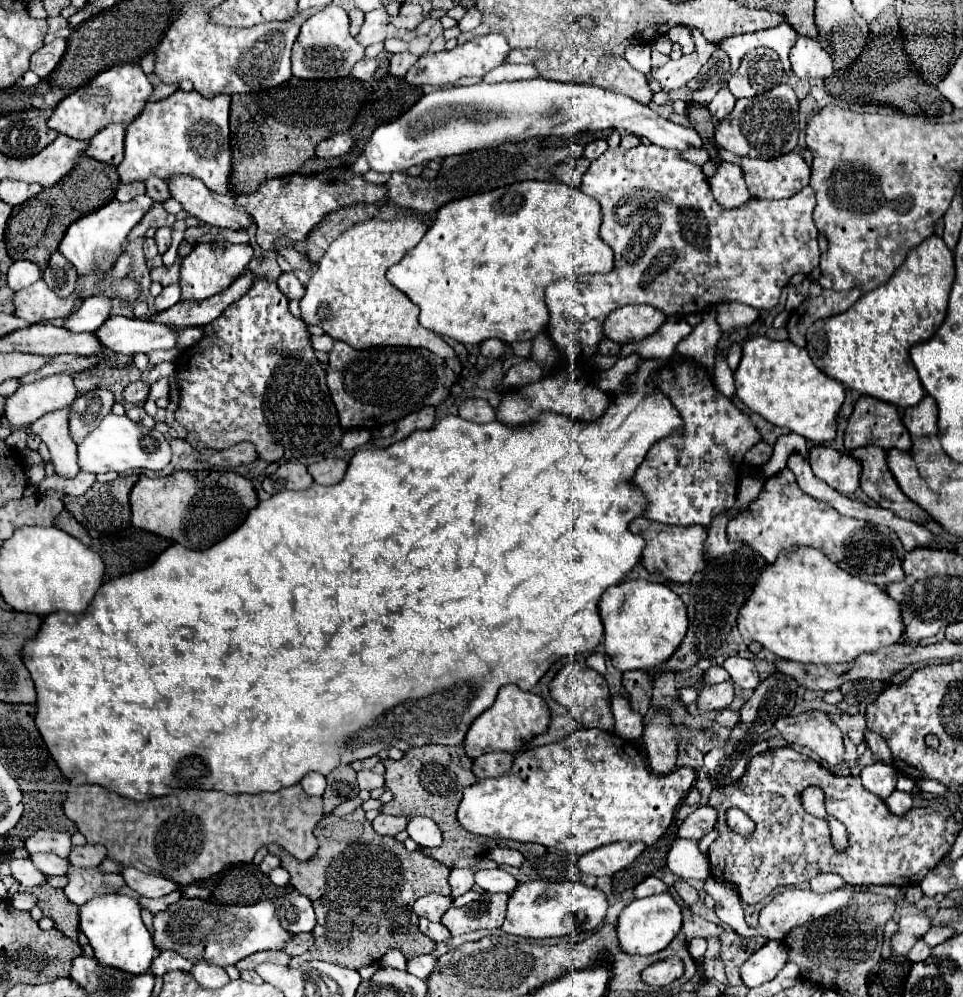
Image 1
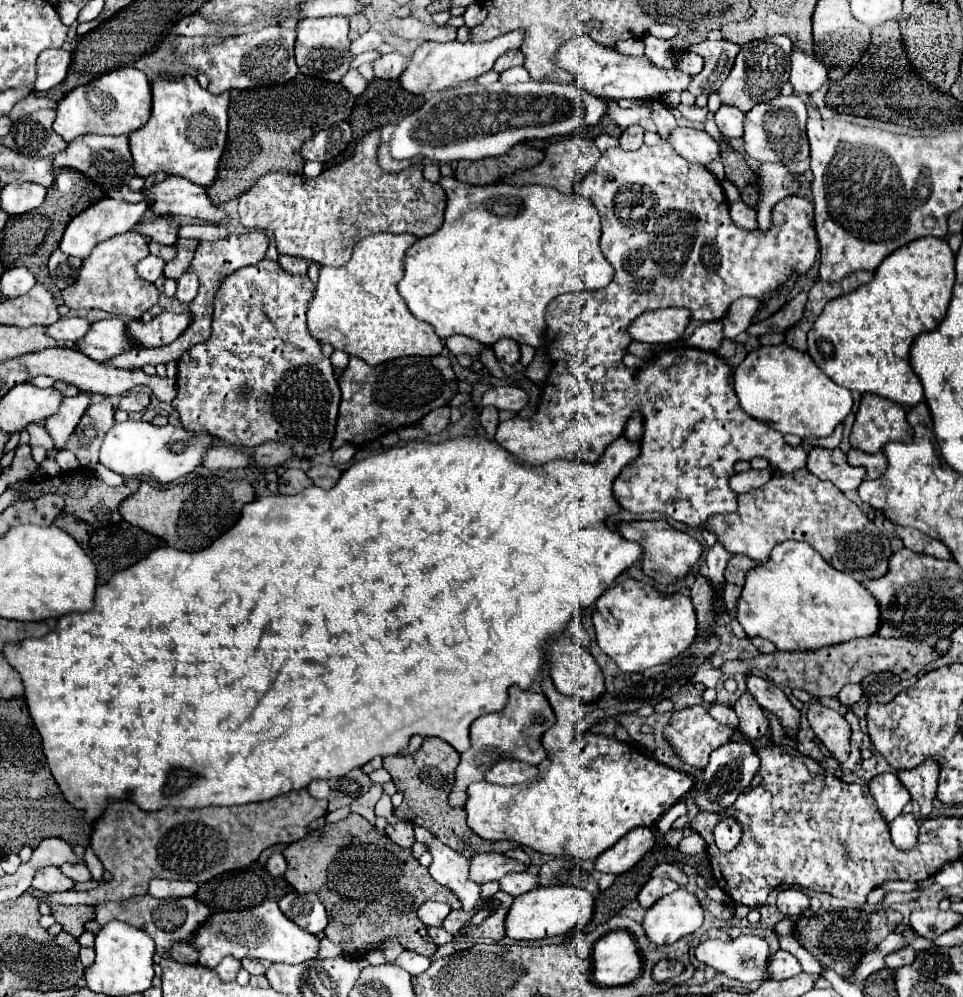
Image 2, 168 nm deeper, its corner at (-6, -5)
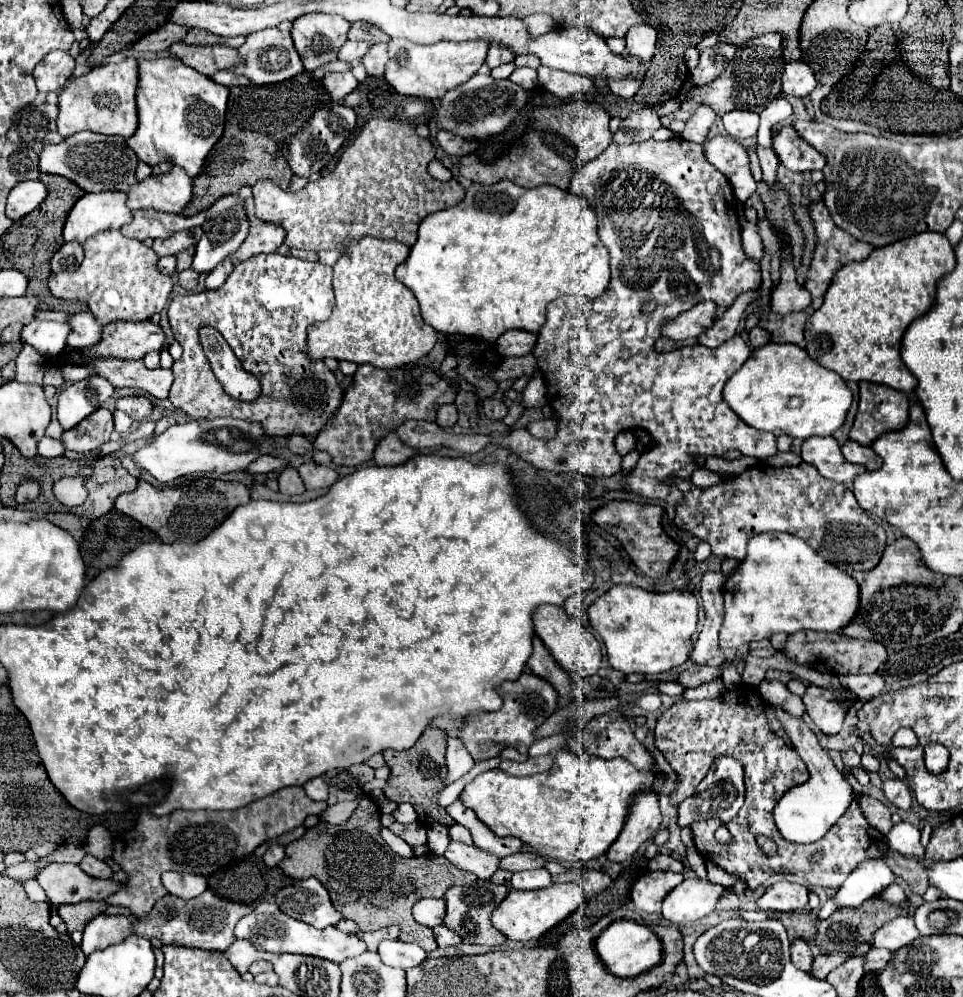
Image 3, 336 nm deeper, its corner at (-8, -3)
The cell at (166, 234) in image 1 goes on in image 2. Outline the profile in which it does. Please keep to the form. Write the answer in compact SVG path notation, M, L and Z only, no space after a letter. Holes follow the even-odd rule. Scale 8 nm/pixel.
M153 216L149 220L141 220L133 230L141 236L149 236L151 240L159 244L175 244L177 232L179 232L179 220L165 218L165 216Z

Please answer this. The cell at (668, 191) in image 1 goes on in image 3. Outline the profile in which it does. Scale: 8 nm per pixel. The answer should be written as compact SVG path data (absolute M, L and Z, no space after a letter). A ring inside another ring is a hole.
M651 138L629 146L609 144L601 156L585 164L573 176L571 192L585 196L597 214L599 238L611 256L611 282L599 298L559 296L547 304L547 322L539 330L533 354L547 380L549 402L557 416L557 434L553 442L533 437L526 428L517 428L503 434L499 444L537 470L557 474L579 472L603 478L621 472L621 456L617 456L613 446L615 438L625 430L647 430L655 446L641 452L637 464L627 472L629 478L625 478L623 490L635 496L663 500L671 506L681 504L685 496L669 482L669 476L689 480L695 470L705 468L697 462L699 456L721 458L729 450L739 450L743 456L755 458L775 456L775 434L749 428L723 400L723 386L751 354L741 336L735 335L715 349L696 344L671 352L653 350L653 342L659 338L659 328L665 320L675 318L679 312L705 298L721 308L729 308L739 294L761 286L759 264L749 260L741 248L741 228L737 228L735 212L737 200L729 180L705 160L701 144L685 138L665 142L655 142Z

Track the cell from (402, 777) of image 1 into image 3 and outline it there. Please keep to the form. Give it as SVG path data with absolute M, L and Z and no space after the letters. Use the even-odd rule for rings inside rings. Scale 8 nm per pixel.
M427 728L413 748L403 752L397 752L397 750L383 752L385 762L391 768L391 778L387 786L383 788L385 796L397 804L409 802L419 816L417 822L421 822L425 828L431 828L433 824L445 824L445 826L455 824L455 820L447 814L447 810L439 806L439 794L445 788L443 780L447 778L445 748L447 748L447 734L439 728Z

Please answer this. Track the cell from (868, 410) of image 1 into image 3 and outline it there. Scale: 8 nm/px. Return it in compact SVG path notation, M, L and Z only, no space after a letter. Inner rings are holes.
M861 382L859 412L849 438L861 446L871 446L883 432L905 428L909 422L909 396L889 386Z

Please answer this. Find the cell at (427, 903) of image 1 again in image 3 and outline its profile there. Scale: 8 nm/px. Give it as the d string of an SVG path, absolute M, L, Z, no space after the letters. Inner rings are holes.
M423 898L413 906L413 918L423 926L439 926L445 918L445 900Z

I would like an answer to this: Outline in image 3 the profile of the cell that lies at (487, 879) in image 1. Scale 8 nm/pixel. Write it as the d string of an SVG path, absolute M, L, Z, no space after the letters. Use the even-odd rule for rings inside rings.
M545 868L515 872L511 878L511 886L515 890L539 890L539 888L547 888L549 884L551 884L551 874Z

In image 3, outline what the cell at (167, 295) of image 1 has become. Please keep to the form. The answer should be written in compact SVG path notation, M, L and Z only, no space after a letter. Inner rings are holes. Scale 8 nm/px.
M223 196L221 200L217 200L217 204L213 204L207 210L207 220L203 224L203 238L199 240L199 244L195 248L191 270L195 270L197 274L211 272L225 256L229 256L231 252L235 252L241 246L247 232L249 232L249 222L243 212L243 202L235 200L235 196Z

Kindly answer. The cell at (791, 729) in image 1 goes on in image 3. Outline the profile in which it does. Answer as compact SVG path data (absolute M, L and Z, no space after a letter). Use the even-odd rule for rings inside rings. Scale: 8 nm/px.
M811 684L803 696L803 702L807 706L807 714L823 734L837 734L841 730L845 708L837 704L829 690Z

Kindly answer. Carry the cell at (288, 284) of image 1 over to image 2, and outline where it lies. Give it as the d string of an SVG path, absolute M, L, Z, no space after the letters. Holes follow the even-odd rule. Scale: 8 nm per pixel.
M281 254L281 256L279 256L279 264L283 266L283 270L287 270L287 272L291 272L291 274L303 274L303 272L307 272L307 268L309 268L307 260L295 258L295 256L287 256L287 254Z

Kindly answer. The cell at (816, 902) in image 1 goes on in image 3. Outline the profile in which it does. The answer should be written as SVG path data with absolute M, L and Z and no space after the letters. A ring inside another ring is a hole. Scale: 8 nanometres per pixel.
M777 882L767 888L767 892L757 900L759 910L779 910L791 912L807 904L807 888L793 882Z

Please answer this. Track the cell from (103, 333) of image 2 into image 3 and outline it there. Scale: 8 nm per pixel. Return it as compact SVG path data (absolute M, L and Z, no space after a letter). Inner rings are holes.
M79 312L71 320L71 334L67 338L67 344L71 348L91 348L99 344L103 324L91 314L91 312Z

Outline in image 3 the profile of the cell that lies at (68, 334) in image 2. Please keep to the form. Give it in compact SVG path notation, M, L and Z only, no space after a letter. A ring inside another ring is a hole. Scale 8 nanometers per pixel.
M35 320L23 326L21 332L21 340L25 344L31 344L47 360L55 360L65 350L67 336L69 336L69 324L53 320Z

